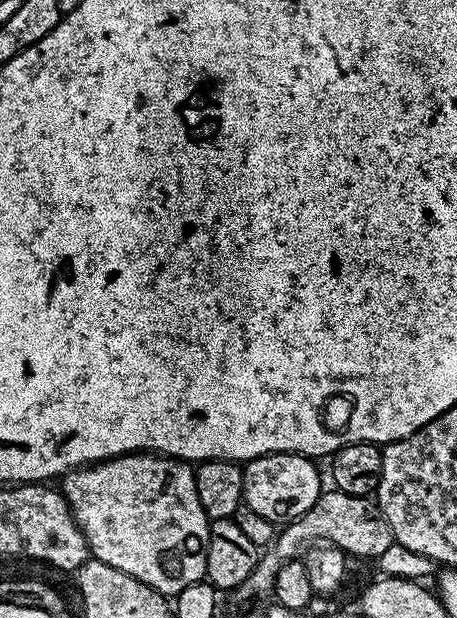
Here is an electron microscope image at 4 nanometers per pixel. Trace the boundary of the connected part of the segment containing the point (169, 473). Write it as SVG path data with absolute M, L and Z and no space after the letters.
M131 452L127 456L115 456L111 460L105 460L90 466L77 468L68 472L61 480L61 491L71 507L73 518L77 526L85 534L90 555L96 560L105 562L109 566L117 566L117 570L125 570L133 578L145 582L153 590L157 590L162 596L174 598L178 592L185 590L185 586L193 586L207 575L207 551L209 550L209 530L211 525L205 510L202 509L201 499L197 496L195 485L195 473L190 463L175 459L174 456L164 456L153 452Z

